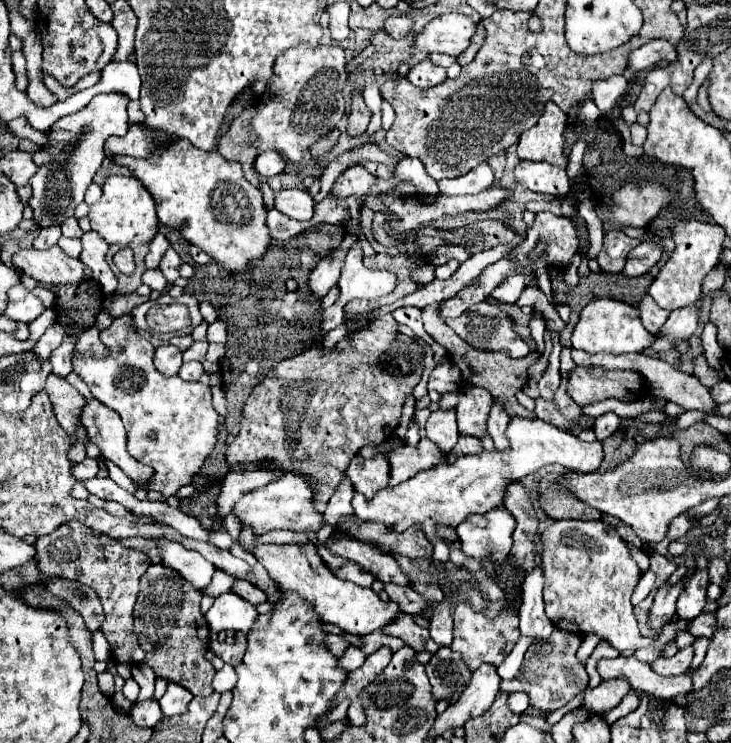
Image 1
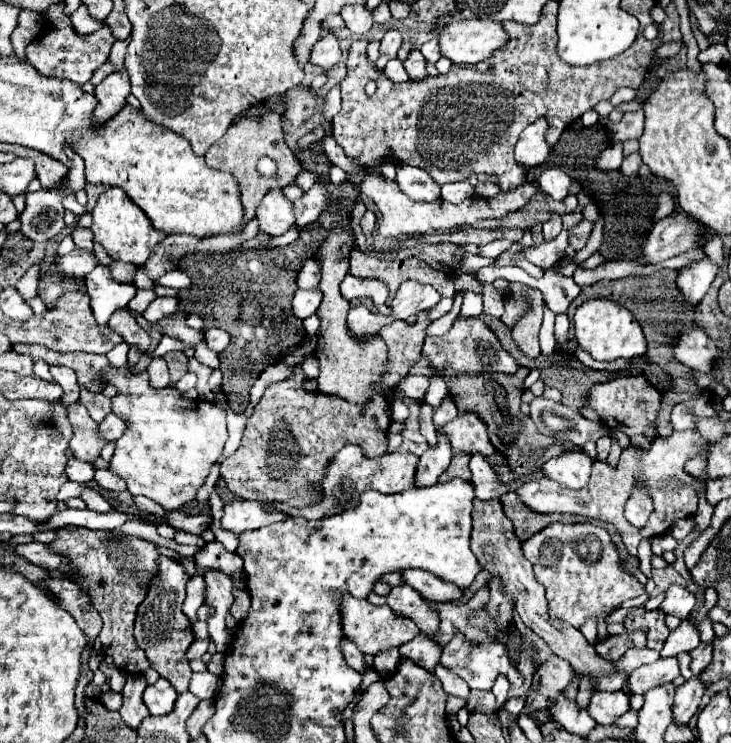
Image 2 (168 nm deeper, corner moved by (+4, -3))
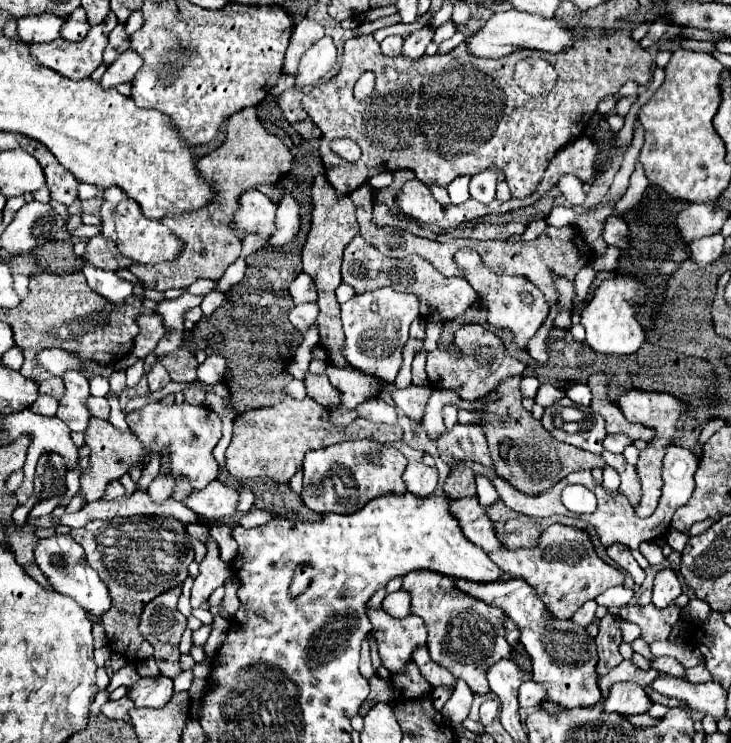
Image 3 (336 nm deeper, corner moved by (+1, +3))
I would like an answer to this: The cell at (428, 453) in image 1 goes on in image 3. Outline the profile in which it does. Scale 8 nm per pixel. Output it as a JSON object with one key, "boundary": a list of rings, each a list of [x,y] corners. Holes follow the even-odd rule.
{"boundary":[[[354,440],[332,444],[320,450],[306,452],[304,458],[304,504],[318,514],[354,514],[368,500],[386,492],[406,492],[402,474],[406,470],[406,456],[394,446],[382,446],[372,440]]]}

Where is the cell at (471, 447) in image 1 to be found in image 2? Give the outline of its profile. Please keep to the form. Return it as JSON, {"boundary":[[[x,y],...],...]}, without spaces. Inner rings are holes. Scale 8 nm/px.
{"boundary":[[[457,454],[453,456],[449,468],[439,476],[439,482],[449,482],[453,478],[461,478],[461,480],[469,480],[471,472],[469,472],[469,454]]]}

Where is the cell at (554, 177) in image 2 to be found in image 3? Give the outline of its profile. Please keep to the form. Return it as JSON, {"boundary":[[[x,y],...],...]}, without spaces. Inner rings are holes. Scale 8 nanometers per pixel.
{"boundary":[[[562,176],[562,180],[556,184],[560,188],[560,192],[564,194],[564,198],[568,202],[572,202],[574,206],[580,206],[584,202],[584,192],[582,192],[582,182],[576,176]]]}

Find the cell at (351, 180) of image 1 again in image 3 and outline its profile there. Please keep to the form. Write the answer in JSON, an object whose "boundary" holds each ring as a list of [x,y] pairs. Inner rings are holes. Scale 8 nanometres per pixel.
{"boundary":[[[294,196],[282,198],[282,204],[276,212],[276,232],[270,238],[270,246],[284,246],[288,244],[300,228],[300,204]]]}

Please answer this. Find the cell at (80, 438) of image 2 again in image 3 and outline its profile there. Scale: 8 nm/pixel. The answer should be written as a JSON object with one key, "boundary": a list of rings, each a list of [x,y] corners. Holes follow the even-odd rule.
{"boundary":[[[92,418],[88,422],[84,436],[86,436],[86,442],[90,444],[90,468],[86,470],[86,474],[80,476],[80,490],[88,502],[94,502],[104,496],[106,486],[112,480],[118,480],[122,474],[128,472],[128,466],[132,464],[140,466],[144,448],[132,432],[118,432],[108,420],[100,420],[100,418]]]}

